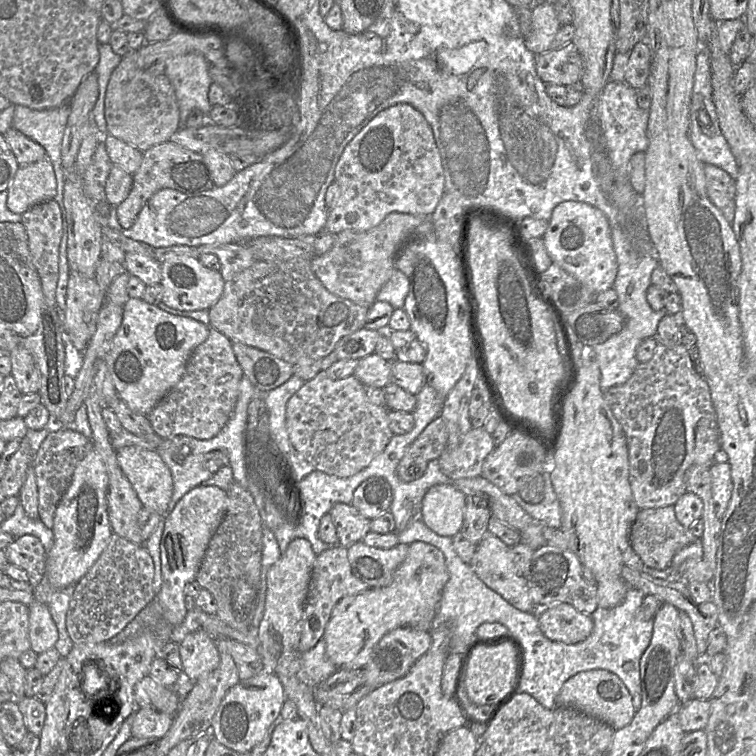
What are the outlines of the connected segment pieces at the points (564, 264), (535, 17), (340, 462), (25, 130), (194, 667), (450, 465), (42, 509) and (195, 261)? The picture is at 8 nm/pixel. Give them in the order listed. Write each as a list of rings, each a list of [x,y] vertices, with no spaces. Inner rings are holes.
[[[579,201],[559,203],[542,239],[552,261],[591,291],[600,293],[613,286],[618,262],[608,218],[598,208]]]
[[[536,1],[532,8],[532,24],[528,35],[525,35],[525,45],[534,54],[552,49],[552,42],[561,23],[557,18],[554,5]]]
[[[320,371],[288,400],[286,428],[293,447],[311,463],[316,471],[345,478],[367,467],[387,446],[394,435],[389,427],[388,408],[373,404],[364,385],[355,377],[331,379]]]
[[[67,104],[45,110],[34,110],[23,105],[15,105],[12,120],[13,128],[45,149],[54,168],[58,195],[64,191],[67,179],[67,171],[61,164],[61,147],[70,111],[70,106]]]
[[[201,628],[189,633],[180,643],[180,656],[182,675],[192,682],[214,671],[220,663],[216,639]]]
[[[472,428],[456,447],[446,447],[437,459],[441,471],[452,480],[481,476],[485,458],[494,450],[491,434]]]
[[[62,428],[50,432],[36,451],[33,468],[38,489],[38,514],[48,529],[53,528],[56,508],[72,481],[77,465],[91,449],[90,439],[75,430]]]
[[[167,255],[161,263],[162,303],[184,311],[210,309],[220,299],[225,286],[220,271],[203,266],[198,258]]]

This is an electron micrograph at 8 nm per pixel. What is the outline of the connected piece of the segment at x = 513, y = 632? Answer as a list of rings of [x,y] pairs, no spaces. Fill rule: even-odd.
[[[421,519],[413,520],[405,530],[397,532],[397,537],[399,543],[408,545],[415,541],[422,541],[431,544],[438,548],[444,555],[446,567],[449,572],[449,579],[443,588],[438,609],[432,621],[431,628],[438,628],[442,624],[449,628],[451,636],[448,643],[448,653],[460,654],[465,646],[474,637],[476,637],[475,631],[482,623],[500,623],[508,629],[508,632],[506,633],[516,641],[520,650],[521,666],[517,690],[531,695],[544,708],[553,709],[556,707],[555,698],[557,694],[564,682],[573,675],[593,669],[606,669],[617,675],[624,683],[632,697],[635,711],[640,709],[640,659],[652,638],[654,622],[654,618],[644,618],[642,612],[642,600],[646,594],[643,591],[633,587],[628,587],[625,597],[620,604],[613,608],[598,607],[590,615],[594,625],[591,634],[582,642],[576,644],[564,644],[561,642],[551,641],[542,634],[539,629],[537,614],[526,613],[516,609],[499,594],[489,589],[475,574],[471,566],[468,563],[464,563],[456,554],[452,544],[452,537],[444,537],[436,534],[429,529]],[[627,662],[631,662],[633,664],[633,669],[631,671],[626,671],[624,669],[624,665]]]

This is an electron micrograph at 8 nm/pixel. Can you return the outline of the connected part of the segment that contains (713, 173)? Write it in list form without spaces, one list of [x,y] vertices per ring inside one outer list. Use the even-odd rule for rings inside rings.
[[[704,164],[704,173],[709,200],[732,223],[735,217],[735,180],[725,170],[712,164]]]

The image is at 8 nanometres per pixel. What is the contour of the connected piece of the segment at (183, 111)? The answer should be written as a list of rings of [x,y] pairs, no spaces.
[[[186,54],[167,61],[164,74],[173,85],[180,114],[180,128],[185,126],[189,113],[199,109],[205,116],[205,124],[211,110],[208,92],[212,79],[210,63],[199,54]]]

